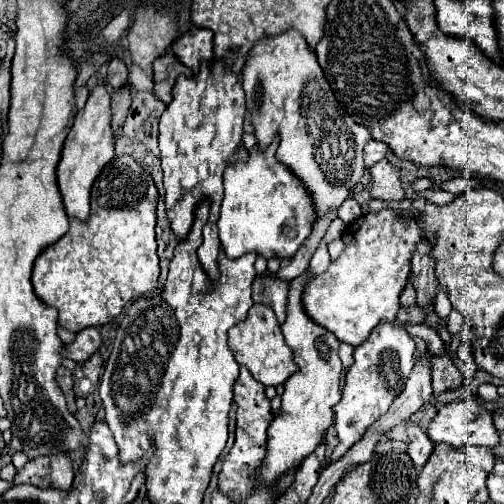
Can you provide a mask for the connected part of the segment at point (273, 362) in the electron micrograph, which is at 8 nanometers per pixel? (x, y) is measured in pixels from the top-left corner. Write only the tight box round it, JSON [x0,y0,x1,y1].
[228,304,298,386]

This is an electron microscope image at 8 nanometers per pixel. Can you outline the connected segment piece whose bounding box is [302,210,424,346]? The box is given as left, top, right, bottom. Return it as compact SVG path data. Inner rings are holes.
M380 210L380 212L368 212L362 214L358 220L346 226L344 230L344 252L330 262L328 270L324 274L314 276L304 286L302 304L306 314L320 326L324 326L328 332L334 332L334 336L340 342L346 342L350 346L362 344L372 328L380 320L396 320L396 312L400 308L400 292L408 282L410 276L410 256L414 252L414 246L422 240L424 230L416 224L416 220L398 218L394 210Z

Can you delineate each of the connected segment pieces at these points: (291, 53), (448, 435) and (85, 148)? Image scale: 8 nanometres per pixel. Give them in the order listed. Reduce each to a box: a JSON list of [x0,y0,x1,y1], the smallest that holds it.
[[242,30,370,216],[428,396,498,448],[58,84,114,220]]

